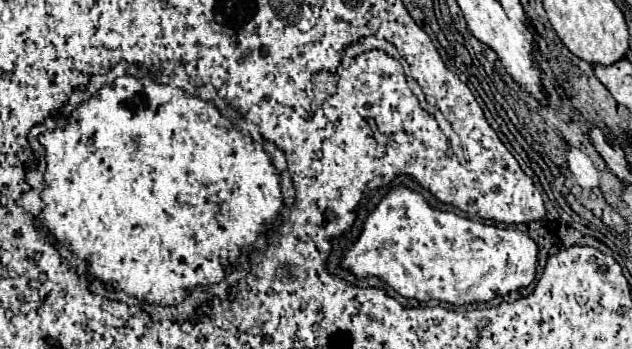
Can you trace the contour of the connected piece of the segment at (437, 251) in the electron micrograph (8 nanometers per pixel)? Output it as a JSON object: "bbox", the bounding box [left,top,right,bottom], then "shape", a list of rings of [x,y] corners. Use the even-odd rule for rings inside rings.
{"bbox":[339,184,539,306],"shape":[[[401,184],[369,212],[361,234],[349,244],[339,266],[357,280],[377,276],[405,298],[465,306],[527,288],[537,276],[537,262],[539,248],[525,232],[435,210],[423,194]]]}

